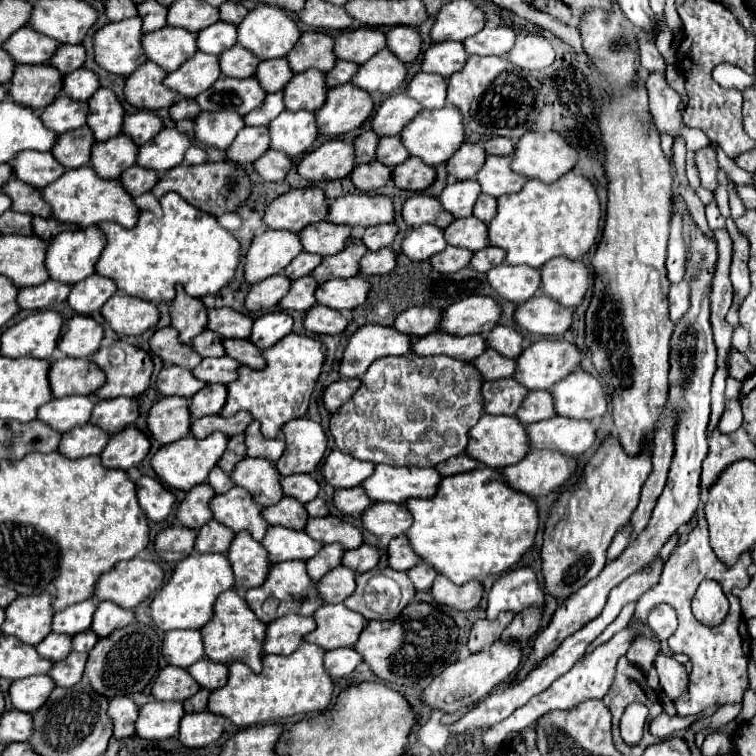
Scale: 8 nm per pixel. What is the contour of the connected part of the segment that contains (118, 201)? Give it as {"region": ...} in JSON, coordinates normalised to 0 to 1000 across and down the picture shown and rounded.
{"region":[[[120,218],[91,224],[83,234],[57,250],[57,263],[70,274],[70,287],[83,295],[118,300],[134,292],[152,292],[168,303],[181,298],[184,274],[160,245],[160,237],[134,237]]]}

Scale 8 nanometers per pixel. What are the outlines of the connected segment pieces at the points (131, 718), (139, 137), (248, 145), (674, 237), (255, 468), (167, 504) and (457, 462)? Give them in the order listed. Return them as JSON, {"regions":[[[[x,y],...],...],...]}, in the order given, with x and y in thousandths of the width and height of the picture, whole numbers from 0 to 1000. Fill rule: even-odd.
{"regions":[[[[152,922],[144,930],[144,948],[149,951],[149,972],[155,978],[179,972],[179,954],[184,948],[184,935],[171,922]]],[[[181,147],[176,152],[168,152],[163,160],[163,176],[168,176],[181,192],[192,192],[200,187],[216,168],[216,160],[210,152],[200,147]]],[[[321,168],[316,181],[300,197],[303,213],[308,216],[335,216],[356,197],[353,168]]],[[[890,298],[888,313],[885,313],[885,327],[882,327],[882,364],[885,364],[885,374],[898,374],[903,369],[906,345],[909,345],[909,337],[906,337],[903,308],[898,306],[898,300]]],[[[327,604],[313,612],[306,634],[311,642],[327,647],[345,671],[364,668],[374,660],[374,644],[369,642],[372,628],[358,610]]],[[[187,631],[181,636],[181,657],[194,687],[205,692],[218,689],[234,668],[234,655],[202,631]]],[[[612,599],[612,602],[607,602],[607,604],[597,604],[597,607],[586,610],[586,612],[581,612],[575,620],[578,620],[586,631],[591,631],[591,628],[604,628],[604,626],[626,623],[628,618],[636,618],[636,612],[628,610],[628,607],[623,607],[618,599]]]]}

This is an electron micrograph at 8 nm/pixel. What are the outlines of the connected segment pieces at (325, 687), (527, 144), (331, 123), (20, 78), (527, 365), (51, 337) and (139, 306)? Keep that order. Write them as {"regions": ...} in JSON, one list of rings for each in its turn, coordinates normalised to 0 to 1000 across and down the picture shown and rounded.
{"regions":[[[[398,851],[388,866],[351,866],[345,890],[335,890],[321,877],[308,877],[300,906],[279,917],[274,938],[306,951],[313,962],[351,959],[396,943],[430,940],[440,922],[440,898],[427,882],[430,864],[422,853]]],[[[697,173],[681,192],[679,226],[721,242],[737,239],[763,216],[763,202],[737,173]]],[[[467,110],[435,118],[433,136],[419,147],[422,176],[446,181],[475,171],[493,152],[493,139],[491,126]]],[[[67,83],[54,86],[22,86],[12,118],[17,134],[60,144],[83,120],[83,97],[78,97]]],[[[718,448],[697,462],[684,472],[684,491],[681,501],[694,509],[697,515],[729,515],[729,512],[702,512],[702,509],[734,509],[750,493],[761,491],[774,467],[753,451],[737,448]]],[[[52,411],[38,417],[1,443],[1,470],[65,475],[75,459],[83,427],[86,419],[78,411]]],[[[149,390],[134,409],[142,430],[157,443],[187,443],[205,433],[210,409],[200,398],[171,390]]]]}

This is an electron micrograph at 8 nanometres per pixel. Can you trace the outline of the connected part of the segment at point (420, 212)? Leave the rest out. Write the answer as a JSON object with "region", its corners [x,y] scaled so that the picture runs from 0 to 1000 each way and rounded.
{"region":[[[546,258],[533,271],[533,290],[541,300],[554,300],[562,295],[581,298],[589,303],[599,290],[594,282],[589,282],[586,271],[581,271],[578,261],[567,258]]]}

